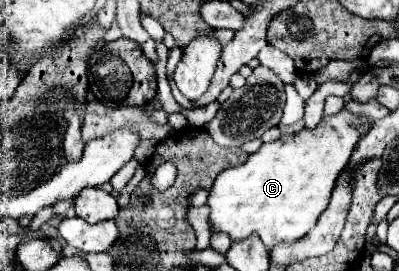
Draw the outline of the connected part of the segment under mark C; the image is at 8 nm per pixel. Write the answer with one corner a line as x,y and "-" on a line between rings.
342,109
332,117
322,117
314,129
302,129
290,139
282,135
272,143
262,143
244,165
226,169
216,177
208,195
212,229
228,233
232,241
242,241
256,231
268,251
278,243
298,241
328,207
338,175
366,133
368,127
360,127
360,117

